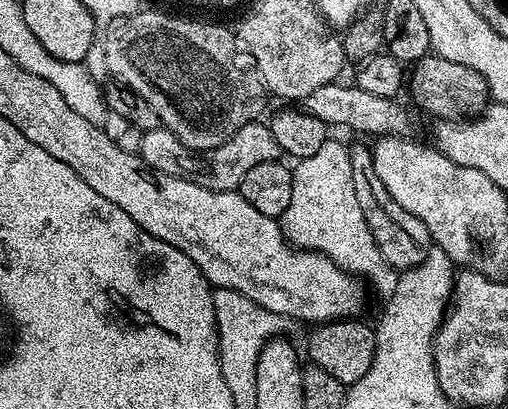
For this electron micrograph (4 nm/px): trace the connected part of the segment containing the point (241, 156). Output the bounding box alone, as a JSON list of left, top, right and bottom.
[137,122,281,192]

